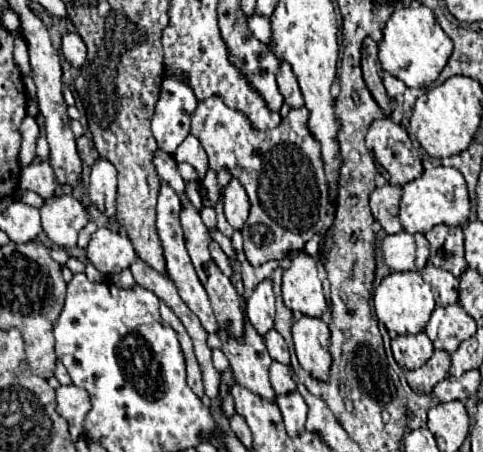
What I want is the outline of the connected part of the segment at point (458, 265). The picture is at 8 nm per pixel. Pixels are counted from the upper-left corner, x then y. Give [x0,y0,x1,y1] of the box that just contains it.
[425,224,467,278]

